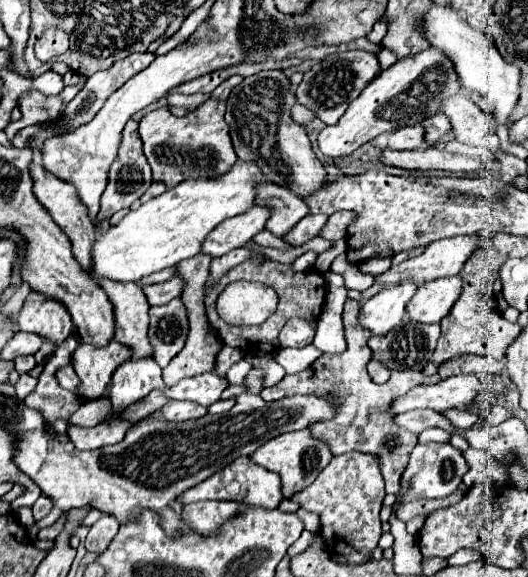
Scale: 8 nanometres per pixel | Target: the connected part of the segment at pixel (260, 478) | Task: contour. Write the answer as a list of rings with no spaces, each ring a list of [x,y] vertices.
[[[239,457],[239,461],[233,461],[231,465],[223,467],[219,473],[213,473],[207,477],[207,481],[201,481],[193,489],[187,489],[183,495],[179,495],[181,503],[195,503],[195,501],[211,501],[211,499],[223,499],[223,501],[237,501],[253,507],[263,509],[277,509],[281,503],[281,481],[277,473],[271,473],[259,465],[255,465],[249,457]]]

